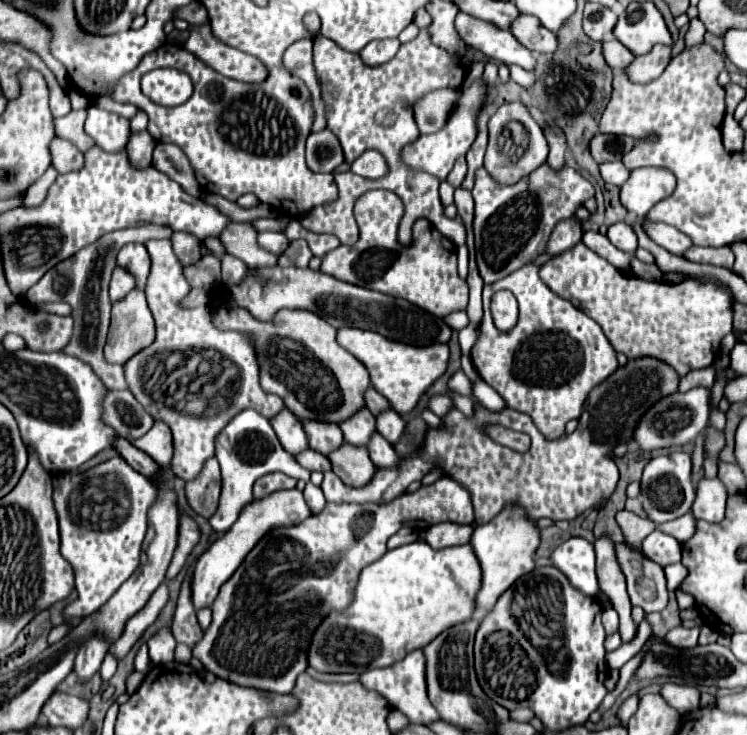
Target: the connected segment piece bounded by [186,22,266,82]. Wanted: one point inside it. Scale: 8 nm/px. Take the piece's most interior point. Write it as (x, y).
(228, 61)

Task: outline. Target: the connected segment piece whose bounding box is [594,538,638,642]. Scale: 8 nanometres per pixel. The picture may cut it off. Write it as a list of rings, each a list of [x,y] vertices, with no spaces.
[[[600,538],[594,542],[594,548],[596,548],[596,574],[598,574],[600,590],[610,598],[612,608],[620,616],[622,642],[630,642],[634,640],[638,626],[632,622],[632,616],[630,616],[632,604],[626,592],[624,574],[620,572],[620,566],[616,562],[614,542],[610,538]]]

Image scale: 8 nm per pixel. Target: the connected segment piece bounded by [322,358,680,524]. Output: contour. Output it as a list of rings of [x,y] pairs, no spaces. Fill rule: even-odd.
[[[654,358],[630,360],[624,368],[618,368],[606,382],[590,392],[590,400],[578,420],[578,428],[558,440],[546,440],[532,418],[524,412],[504,408],[496,414],[474,404],[474,416],[464,416],[458,408],[452,408],[444,418],[440,428],[428,428],[424,436],[424,450],[412,454],[412,458],[402,458],[400,466],[388,470],[376,470],[372,480],[362,488],[346,486],[334,472],[324,472],[322,492],[328,502],[390,502],[404,494],[408,484],[422,480],[434,468],[442,470],[444,476],[454,478],[470,492],[476,524],[490,522],[506,504],[516,502],[528,510],[532,520],[552,518],[572,520],[592,506],[608,500],[618,482],[618,468],[612,460],[610,436],[618,436],[618,442],[630,442],[632,432],[640,416],[660,400],[678,390],[680,376],[668,364]],[[592,408],[592,414],[590,410]],[[486,424],[502,424],[516,432],[526,432],[532,438],[528,452],[520,454],[504,448],[480,432]]]

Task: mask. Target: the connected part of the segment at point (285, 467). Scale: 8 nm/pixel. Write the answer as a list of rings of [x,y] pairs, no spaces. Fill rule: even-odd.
[[[242,410],[218,434],[218,438],[216,438],[216,458],[220,462],[220,470],[222,470],[222,494],[220,494],[218,510],[208,520],[212,530],[216,530],[216,532],[226,532],[238,520],[240,510],[246,504],[252,502],[252,484],[260,476],[264,476],[268,472],[282,472],[282,474],[292,476],[296,480],[300,480],[300,478],[304,482],[310,480],[310,472],[306,468],[302,468],[292,458],[292,454],[288,454],[280,446],[268,418],[264,418],[256,410]]]

